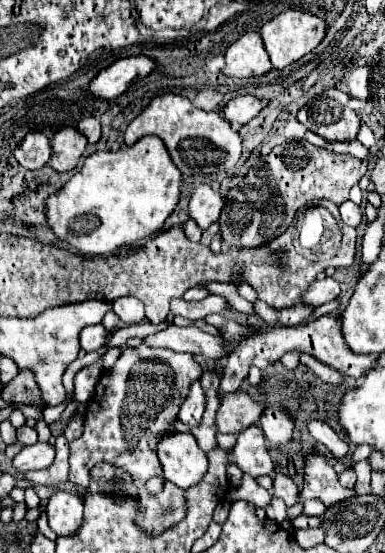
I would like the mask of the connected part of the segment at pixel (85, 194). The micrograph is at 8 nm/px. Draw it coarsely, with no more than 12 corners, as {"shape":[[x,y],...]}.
{"shape":[[164,142],[94,152],[44,214],[80,254],[156,234],[182,176]]}

